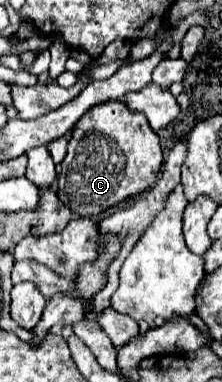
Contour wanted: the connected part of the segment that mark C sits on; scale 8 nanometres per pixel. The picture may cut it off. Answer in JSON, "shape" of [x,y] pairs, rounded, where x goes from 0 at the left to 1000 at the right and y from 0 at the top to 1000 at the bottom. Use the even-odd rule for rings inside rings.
{"shape":[[[550,267],[423,277],[333,330],[306,403],[261,461],[261,518],[360,571],[423,571],[604,508],[667,497],[721,455],[730,387],[649,298],[595,298]]]}

